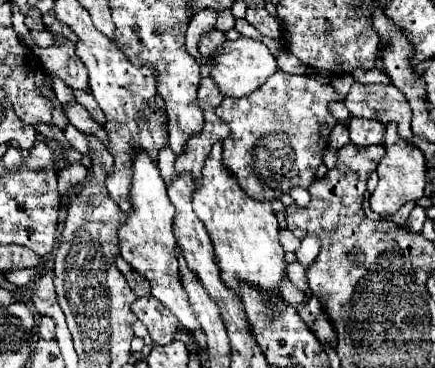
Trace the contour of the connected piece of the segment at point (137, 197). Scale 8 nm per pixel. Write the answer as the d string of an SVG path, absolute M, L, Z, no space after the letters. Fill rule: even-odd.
M136 152L132 164L132 184L130 184L130 202L132 210L126 214L126 224L120 226L120 254L122 258L152 286L152 296L162 302L170 312L180 320L182 328L194 336L198 350L204 352L206 336L190 308L188 294L182 286L176 260L176 238L172 232L172 220L176 216L172 202L166 194L166 184L160 176L158 166L150 160L148 154Z

